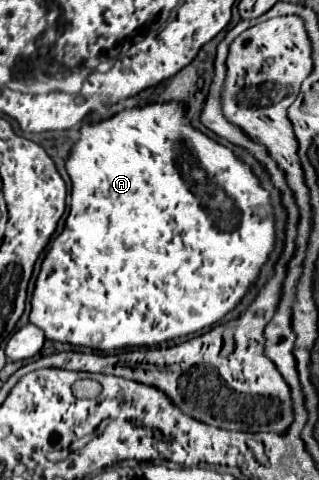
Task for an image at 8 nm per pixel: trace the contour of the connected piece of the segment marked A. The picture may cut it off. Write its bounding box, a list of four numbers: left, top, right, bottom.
[30,100,276,352]

